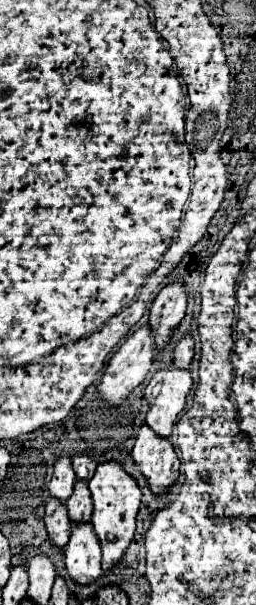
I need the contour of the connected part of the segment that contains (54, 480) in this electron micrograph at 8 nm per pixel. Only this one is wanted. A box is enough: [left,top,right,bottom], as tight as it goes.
[49,457,75,499]

